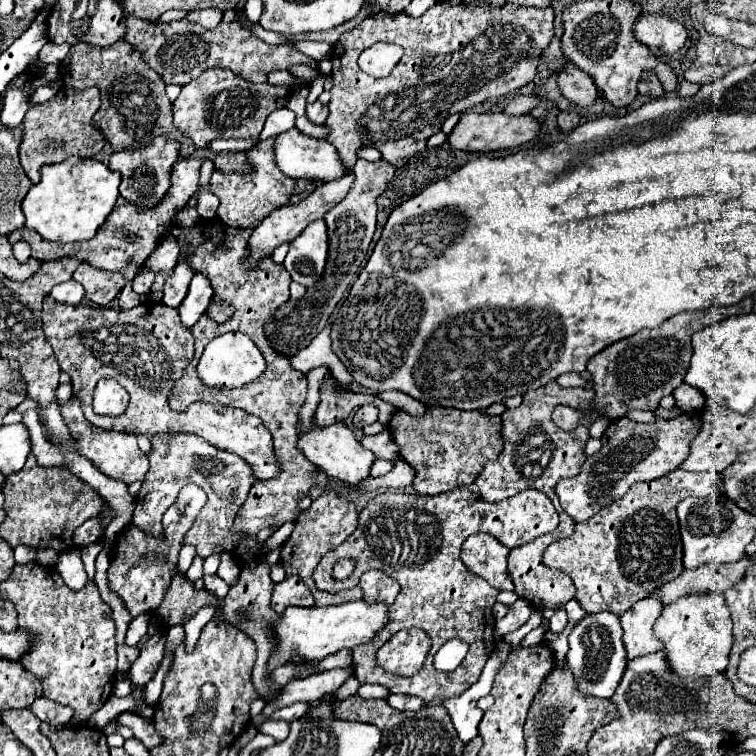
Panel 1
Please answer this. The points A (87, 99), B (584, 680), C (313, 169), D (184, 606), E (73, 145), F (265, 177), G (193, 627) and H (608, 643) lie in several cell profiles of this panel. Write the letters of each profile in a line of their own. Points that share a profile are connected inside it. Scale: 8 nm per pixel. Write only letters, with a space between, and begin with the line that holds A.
A E
B H
C
D
F
G

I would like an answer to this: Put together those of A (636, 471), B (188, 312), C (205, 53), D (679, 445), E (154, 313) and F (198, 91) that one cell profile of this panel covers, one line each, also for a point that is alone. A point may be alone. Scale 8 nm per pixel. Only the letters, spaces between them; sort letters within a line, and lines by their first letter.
A D
B
C
E
F

